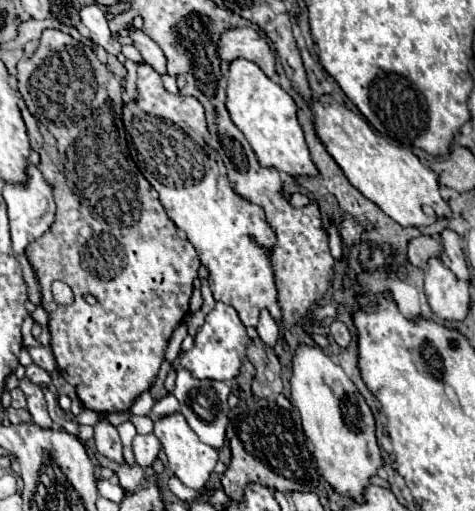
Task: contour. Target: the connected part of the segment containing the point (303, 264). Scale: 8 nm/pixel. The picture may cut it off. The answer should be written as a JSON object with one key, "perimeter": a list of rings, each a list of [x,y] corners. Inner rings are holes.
{"perimeter":[[[186,76],[186,86],[178,92],[178,96],[194,96],[206,108],[210,146],[224,160],[226,170],[228,170],[228,180],[230,180],[234,192],[240,194],[242,198],[250,200],[252,204],[258,204],[264,208],[266,220],[278,236],[278,242],[272,248],[270,262],[272,262],[274,276],[276,276],[278,302],[284,312],[284,320],[288,324],[304,326],[306,316],[310,314],[312,306],[318,300],[322,300],[322,296],[330,290],[332,280],[334,280],[334,258],[328,250],[328,236],[322,226],[320,210],[316,206],[314,208],[306,206],[302,210],[296,210],[288,204],[288,198],[282,194],[284,184],[280,180],[278,170],[260,166],[260,162],[258,162],[254,150],[250,148],[250,144],[246,142],[244,134],[230,120],[230,114],[228,114],[224,102],[220,102],[220,98],[208,98],[198,88],[198,80],[194,76],[190,80]]]}

